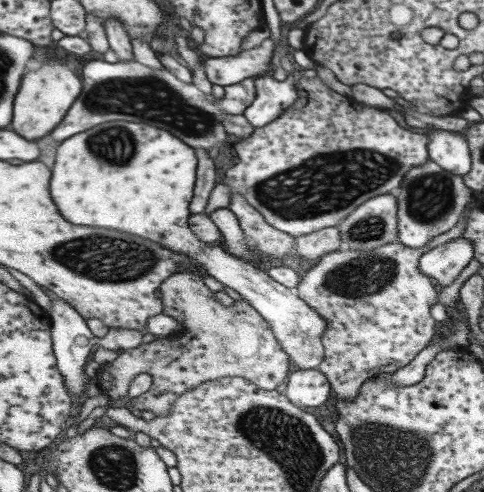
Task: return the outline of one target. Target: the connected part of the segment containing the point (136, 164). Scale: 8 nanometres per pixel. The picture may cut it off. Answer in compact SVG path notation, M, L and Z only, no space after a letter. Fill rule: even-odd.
M109 121L101 126L95 126L93 130L87 130L85 134L68 138L59 146L57 162L53 168L53 198L57 198L57 206L61 206L61 214L65 214L69 222L139 234L175 250L176 254L186 254L188 259L195 260L198 266L203 267L207 274L235 290L257 309L257 312L271 324L271 331L295 365L300 369L317 368L324 361L323 339L329 329L329 321L321 316L315 307L309 306L295 289L277 282L268 272L251 266L249 261L228 254L223 246L209 246L206 242L201 242L201 239L191 231L189 218L192 217L192 213L189 212L189 204L193 200L198 166L196 149L181 138L175 138L171 132L159 130L149 124Z

